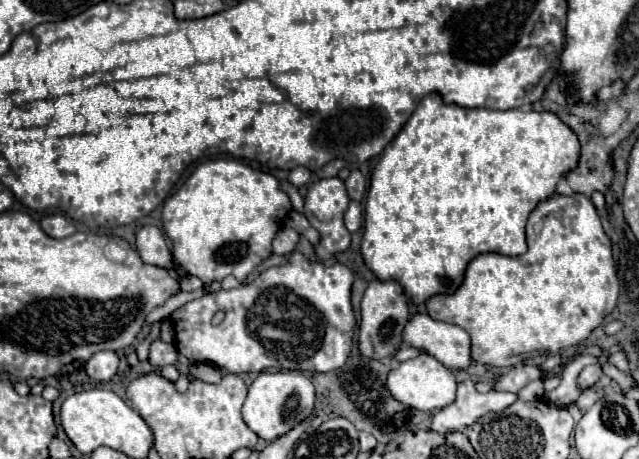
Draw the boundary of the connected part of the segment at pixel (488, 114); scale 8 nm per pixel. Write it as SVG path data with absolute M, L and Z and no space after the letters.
M431 94L417 104L415 112L405 122L401 132L385 146L383 156L371 174L371 184L369 184L367 202L365 202L365 234L363 234L363 242L361 242L363 262L377 276L377 280L381 280L381 282L395 280L397 284L401 284L403 294L413 304L425 304L431 296L437 296L437 294L453 294L461 286L465 268L475 256L485 254L485 252L519 256L527 250L525 224L527 224L531 210L541 200L549 198L549 194L555 192L559 178L577 166L577 158L579 158L577 136L553 112L535 112L535 110L519 110L519 108L515 108L515 110L487 110L487 108L469 110L469 108L461 108L457 104L443 104L439 94Z

